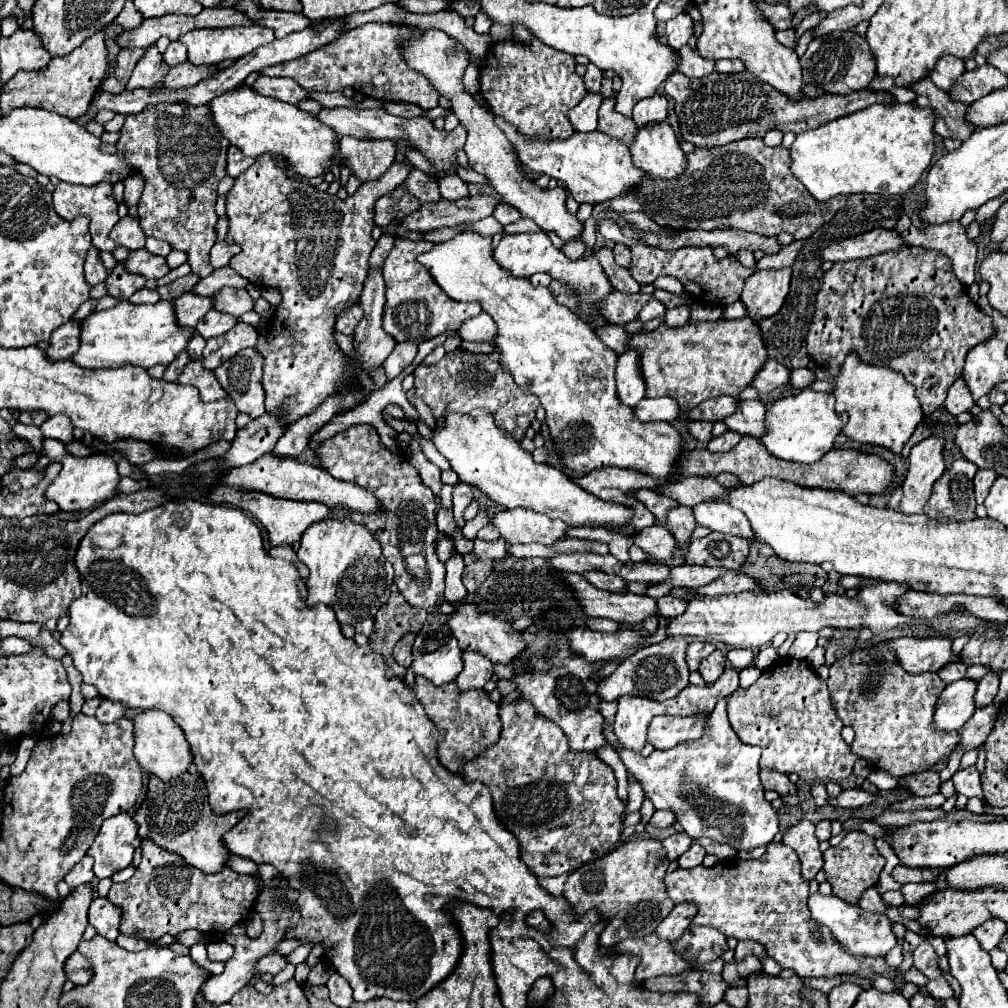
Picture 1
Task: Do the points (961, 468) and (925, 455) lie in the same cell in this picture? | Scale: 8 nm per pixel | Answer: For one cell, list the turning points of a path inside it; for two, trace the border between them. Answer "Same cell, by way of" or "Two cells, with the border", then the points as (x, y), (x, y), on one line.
Two cells, with the border (925, 514), (925, 506), (928, 504), (928, 501), (930, 500), (932, 487), (934, 486), (934, 483), (942, 476), (942, 473), (944, 473), (945, 468)

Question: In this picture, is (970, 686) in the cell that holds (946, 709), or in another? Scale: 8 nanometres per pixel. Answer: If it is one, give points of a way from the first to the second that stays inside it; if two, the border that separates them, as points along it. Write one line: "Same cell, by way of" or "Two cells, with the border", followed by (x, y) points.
Same cell, by way of (961, 703)

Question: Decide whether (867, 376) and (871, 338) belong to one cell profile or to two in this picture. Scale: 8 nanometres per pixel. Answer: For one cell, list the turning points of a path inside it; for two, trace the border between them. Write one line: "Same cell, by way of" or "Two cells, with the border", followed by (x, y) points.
Two cells, with the border (828, 371), (830, 375), (838, 376), (845, 358), (849, 354), (856, 354), (861, 362), (897, 371), (907, 381)

